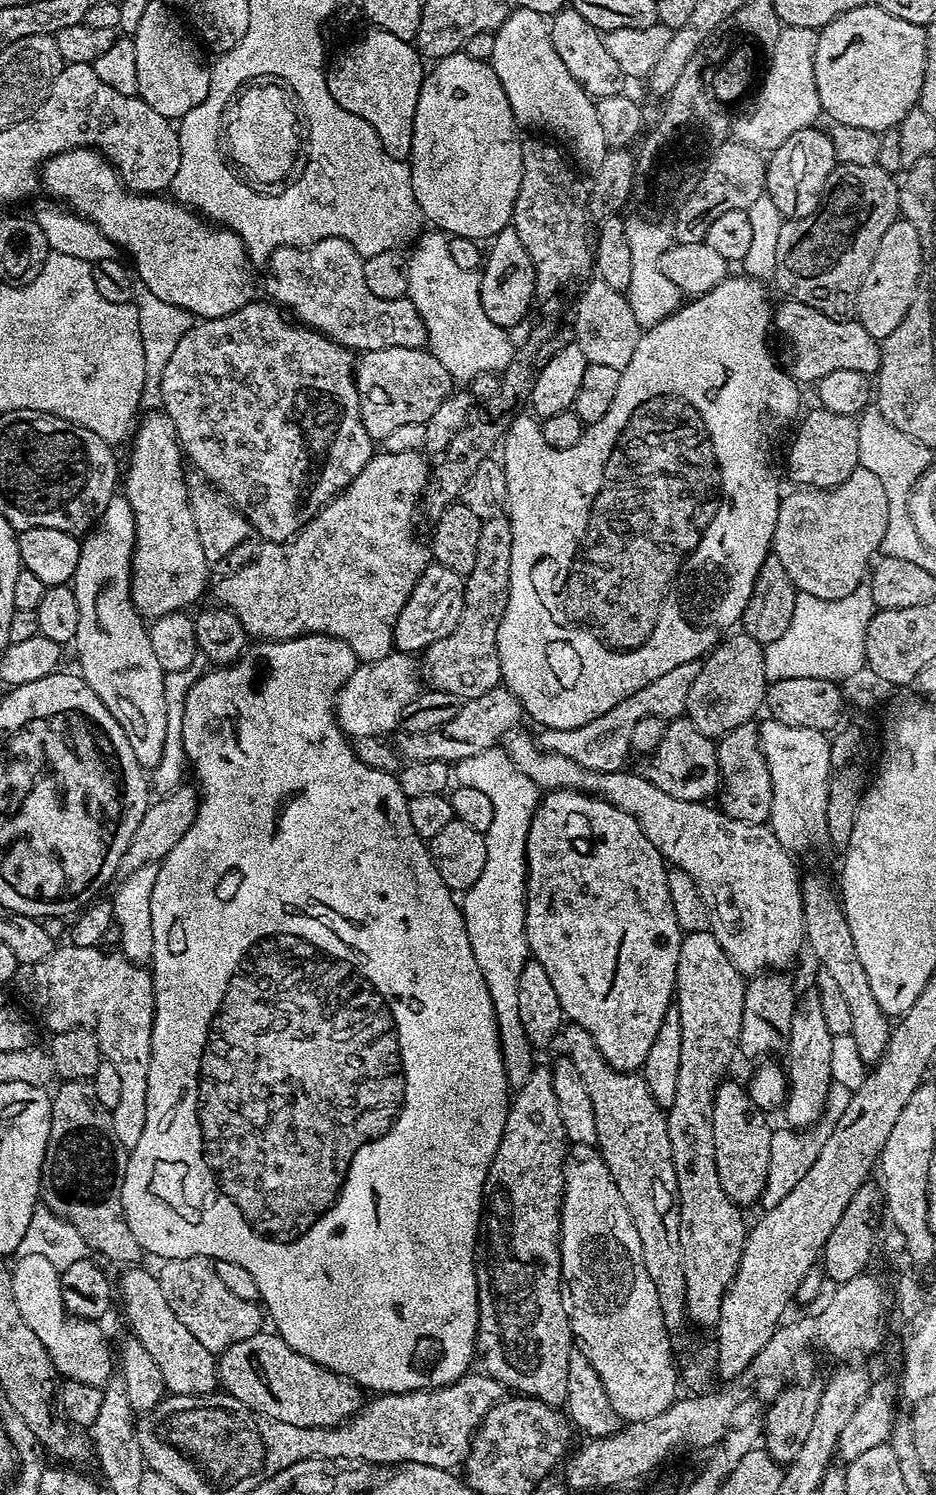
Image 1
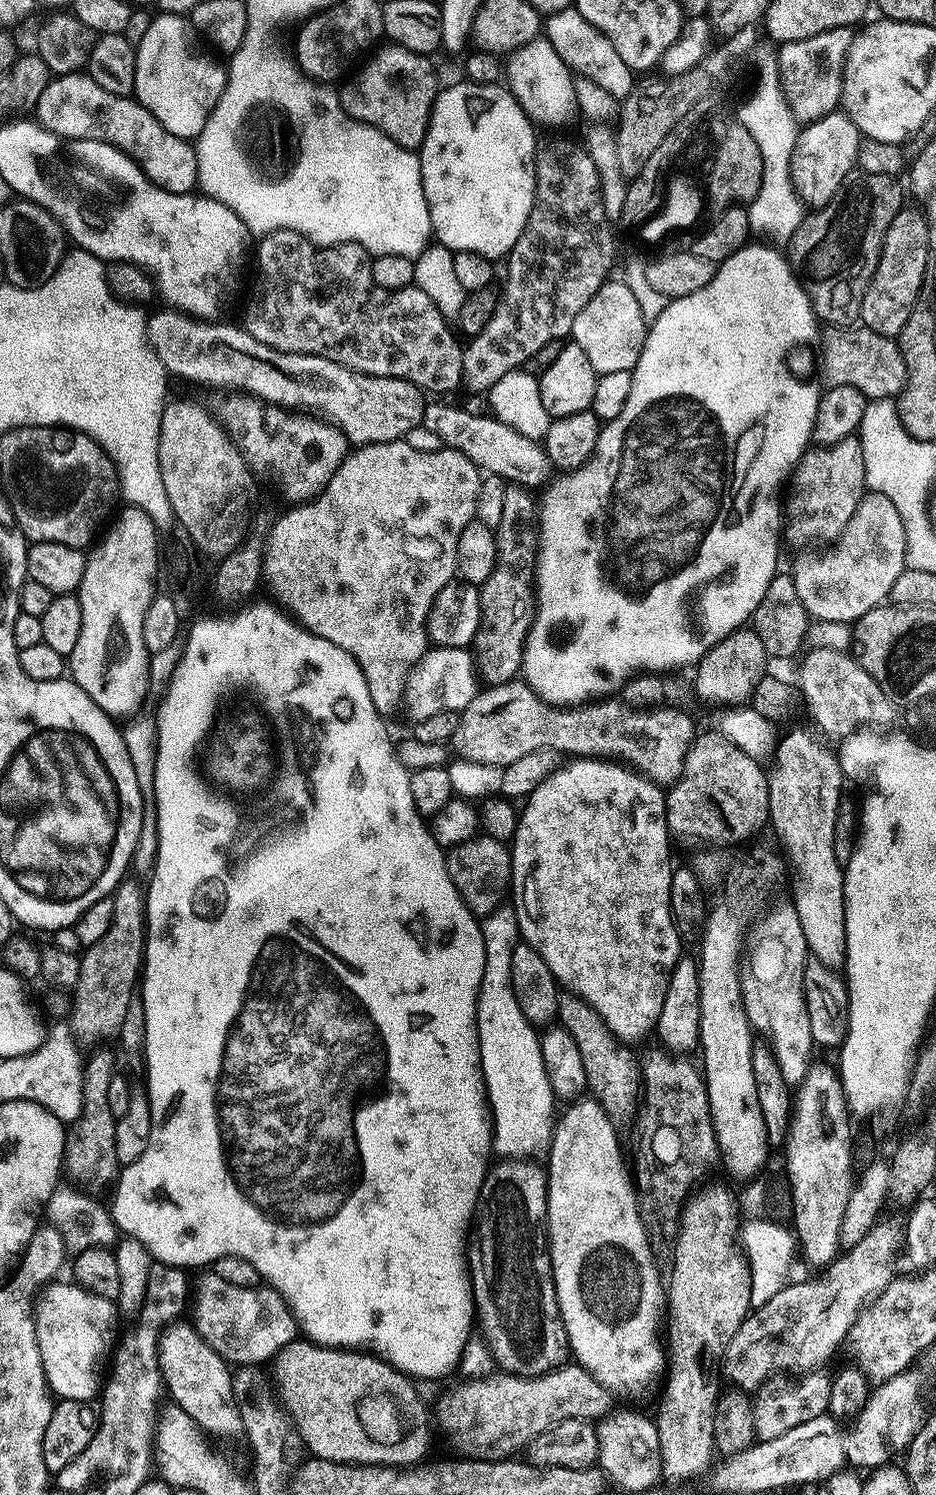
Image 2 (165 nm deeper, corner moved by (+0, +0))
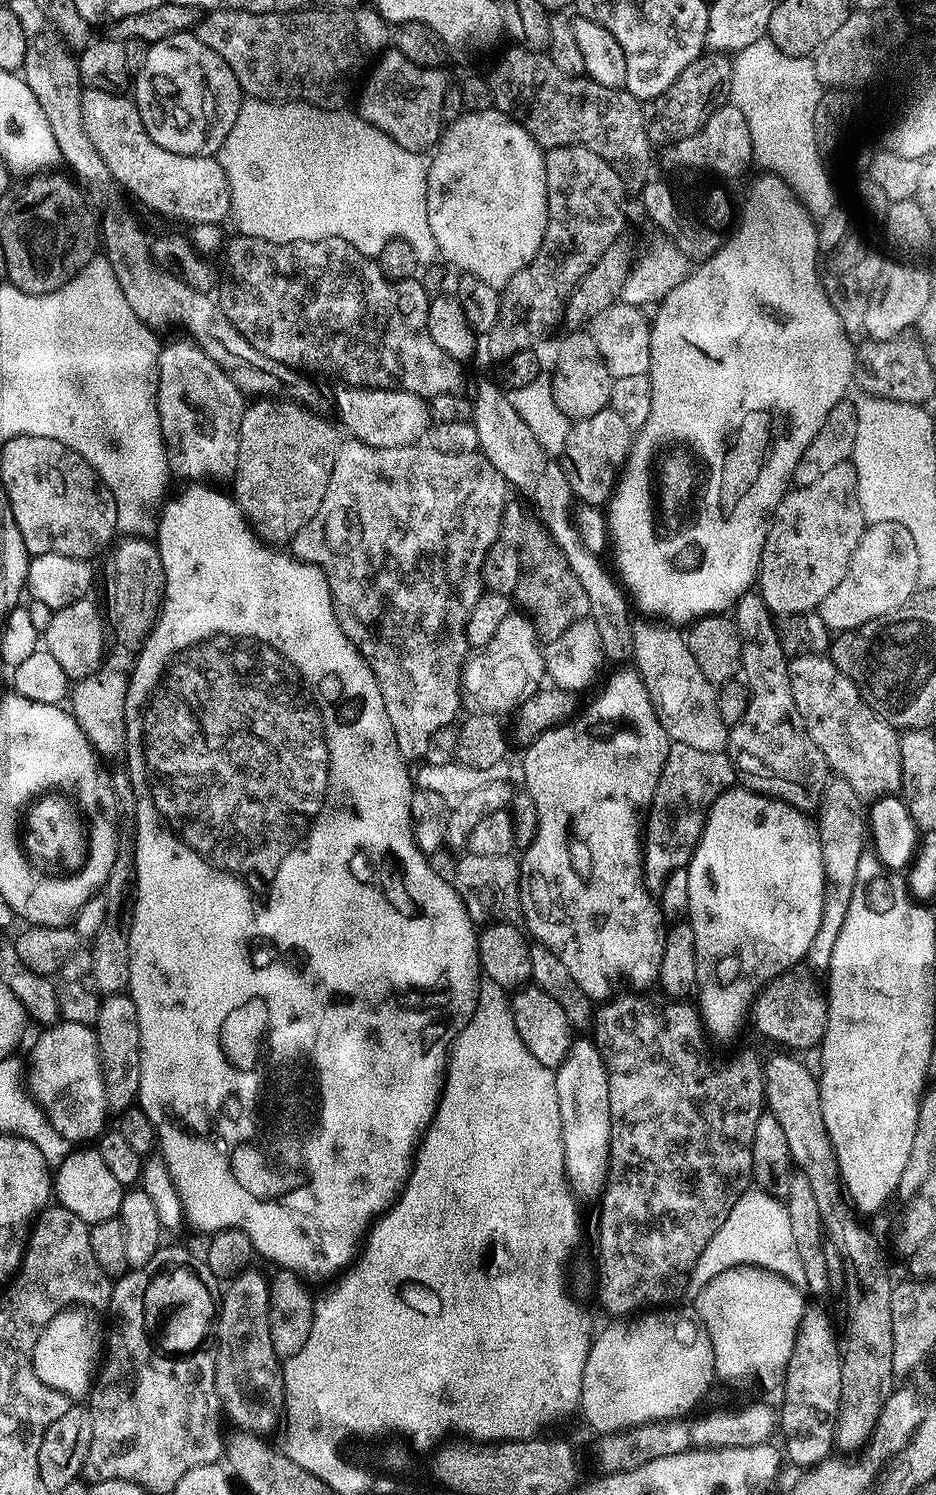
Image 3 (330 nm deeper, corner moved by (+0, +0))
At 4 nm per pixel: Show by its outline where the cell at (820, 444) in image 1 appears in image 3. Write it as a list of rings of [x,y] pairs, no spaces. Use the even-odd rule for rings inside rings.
[[[845,462],[834,466],[834,470],[829,470],[822,474],[822,478],[810,482],[810,486],[793,487],[785,492],[770,517],[758,577],[759,594],[773,617],[791,618],[819,609],[822,598],[826,598],[826,594],[834,590],[834,586],[838,586],[842,578],[846,578],[850,558],[854,550],[858,550],[858,542],[865,527],[866,521],[856,493],[855,463]]]

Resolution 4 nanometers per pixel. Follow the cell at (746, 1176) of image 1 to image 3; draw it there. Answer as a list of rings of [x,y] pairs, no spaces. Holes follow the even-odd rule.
[[[733,786],[719,796],[712,808],[708,812],[708,818],[704,821],[704,829],[700,835],[700,841],[696,843],[696,849],[692,851],[692,861],[688,863],[686,869],[688,874],[688,881],[690,882],[690,902],[688,903],[688,915],[687,919],[692,925],[694,930],[694,954],[696,955],[696,961],[698,962],[698,970],[696,971],[696,987],[694,989],[695,995],[700,995],[700,1004],[698,1003],[698,1011],[700,1013],[701,1020],[704,1021],[704,1030],[709,1037],[712,1036],[716,1040],[732,1040],[740,1031],[744,1028],[744,1019],[747,1021],[750,1016],[750,1009],[757,996],[760,995],[761,988],[765,984],[769,984],[775,976],[781,976],[784,972],[790,971],[790,969],[797,967],[807,957],[810,950],[810,942],[814,942],[814,934],[818,934],[818,925],[822,923],[822,898],[824,897],[824,867],[822,866],[822,846],[820,845],[820,833],[817,827],[807,821],[809,820],[803,813],[797,811],[796,808],[782,802],[781,800],[774,800],[770,796],[762,796],[758,792],[752,792],[748,788],[743,786]]]

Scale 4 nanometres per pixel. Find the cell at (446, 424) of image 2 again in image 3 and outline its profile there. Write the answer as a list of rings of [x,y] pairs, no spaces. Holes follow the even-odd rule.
[[[342,386],[336,394],[336,404],[344,412],[347,435],[372,446],[406,446],[423,441],[434,417],[429,401],[410,391],[392,388],[353,388]]]

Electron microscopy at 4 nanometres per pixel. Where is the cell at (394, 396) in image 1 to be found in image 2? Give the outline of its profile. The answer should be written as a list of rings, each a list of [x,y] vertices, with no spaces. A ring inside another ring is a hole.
[[[163,311],[147,317],[146,335],[149,348],[169,377],[177,376],[208,388],[229,388],[229,393],[247,394],[279,409],[315,414],[335,426],[352,446],[399,440],[417,427],[422,414],[422,392],[405,380],[363,376],[321,356],[274,350],[258,342],[242,326],[235,328],[232,324],[197,320],[184,312]]]

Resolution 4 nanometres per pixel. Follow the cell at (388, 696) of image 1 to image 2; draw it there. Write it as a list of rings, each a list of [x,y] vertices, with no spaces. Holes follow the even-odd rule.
[[[429,647],[424,653],[423,659],[412,669],[412,674],[408,679],[408,687],[406,689],[406,712],[412,715],[413,721],[422,718],[430,718],[430,714],[438,714],[439,712],[463,712],[466,706],[470,706],[470,702],[475,698],[478,685],[478,664],[474,659],[473,653],[468,648],[438,648]]]

